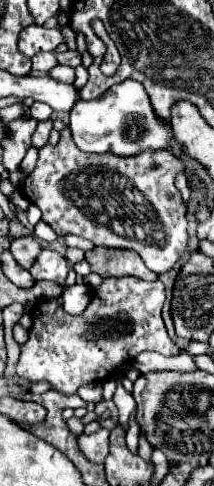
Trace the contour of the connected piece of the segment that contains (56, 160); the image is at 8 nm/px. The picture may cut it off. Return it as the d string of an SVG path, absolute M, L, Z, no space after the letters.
M63 130L57 146L39 148L37 166L19 190L41 208L43 220L59 236L71 232L93 244L131 248L141 254L149 270L163 274L187 252L185 204L175 186L175 176L183 170L185 162L167 150L129 158L85 154L75 146L71 132Z

